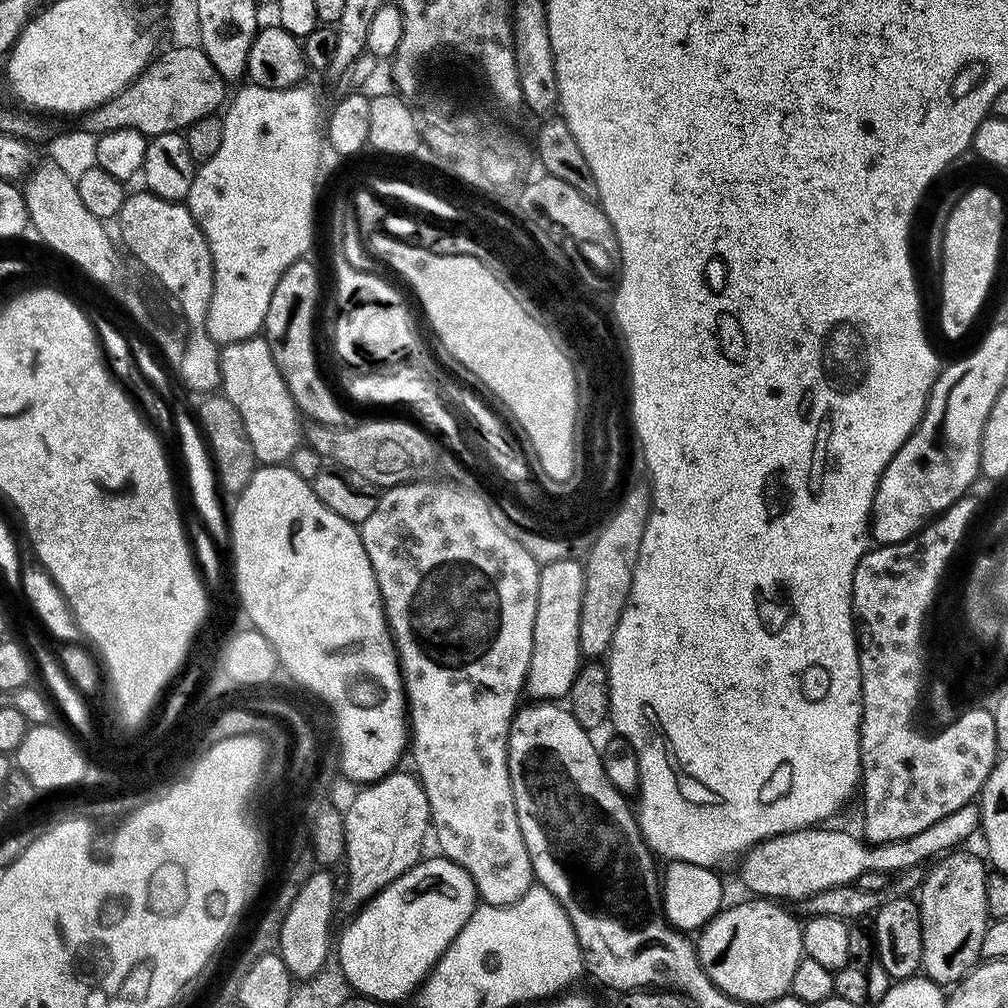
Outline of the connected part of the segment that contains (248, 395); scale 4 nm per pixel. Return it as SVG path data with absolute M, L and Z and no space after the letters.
M263 335L221 347L220 383L222 395L234 402L234 410L242 417L242 426L246 426L257 461L264 466L280 466L291 461L294 450L302 444L302 413L296 407Z

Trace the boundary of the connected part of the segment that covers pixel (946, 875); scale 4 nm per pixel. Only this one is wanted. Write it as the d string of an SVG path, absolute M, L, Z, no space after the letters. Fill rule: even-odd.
M953 850L937 859L927 869L924 882L918 889L920 929L922 930L922 972L928 979L941 986L955 986L976 967L981 959L982 938L990 923L986 906L986 882L990 875L985 861L971 856L965 850Z

